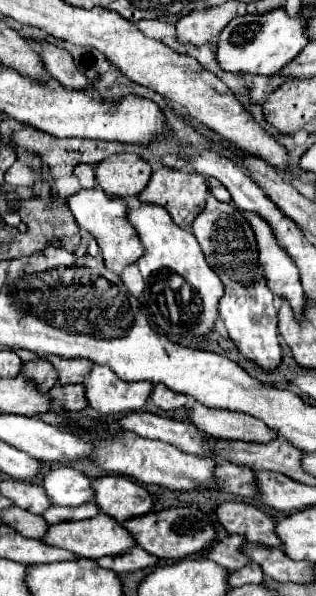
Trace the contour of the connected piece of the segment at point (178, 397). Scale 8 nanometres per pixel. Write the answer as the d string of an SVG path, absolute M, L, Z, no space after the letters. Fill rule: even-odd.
M161 383L155 385L155 389L153 389L153 393L151 393L151 401L153 401L157 407L167 409L167 411L169 411L169 409L187 407L187 405L191 403L191 399L189 399L187 395L183 395L183 393L175 393L175 391L163 387Z

